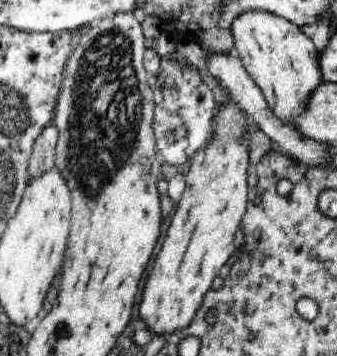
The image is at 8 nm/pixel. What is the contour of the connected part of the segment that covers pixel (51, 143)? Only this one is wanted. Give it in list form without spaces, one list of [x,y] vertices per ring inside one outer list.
[[[54,119],[42,128],[40,136],[34,142],[34,149],[29,160],[29,180],[55,165],[59,135],[60,130]]]

